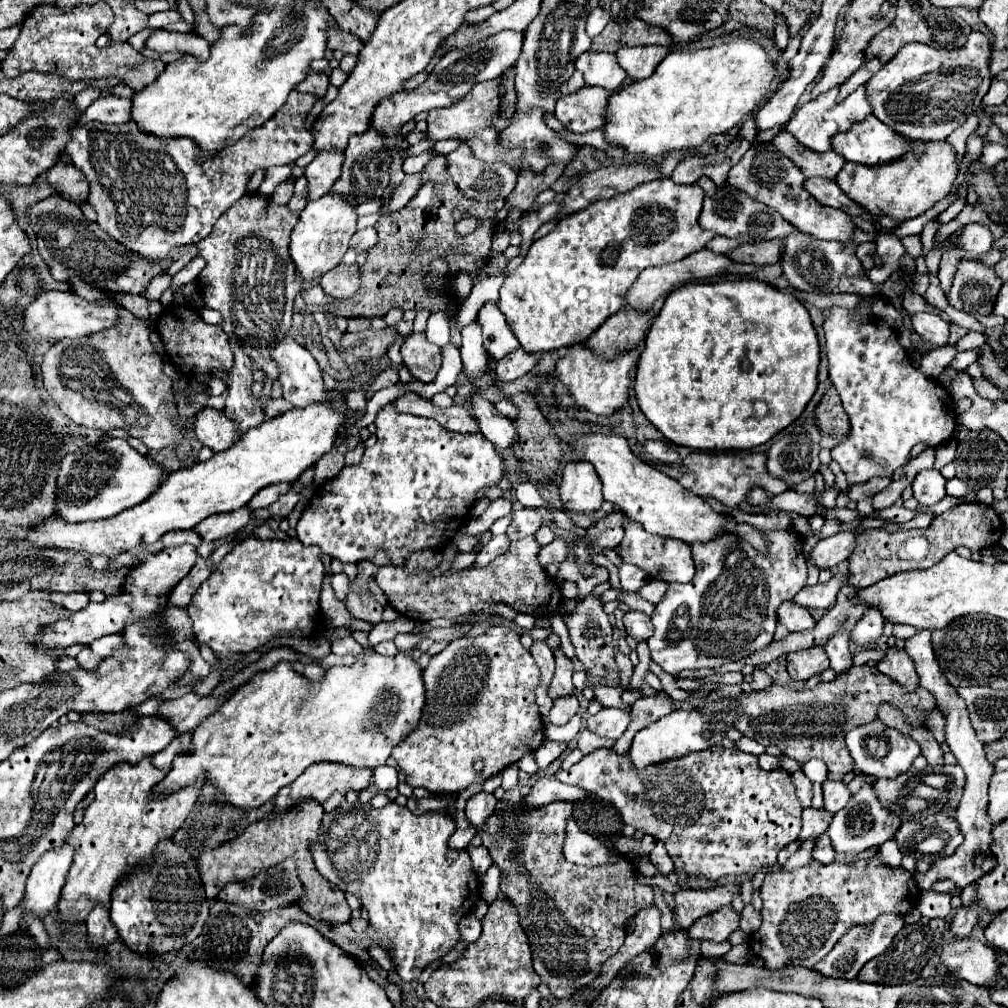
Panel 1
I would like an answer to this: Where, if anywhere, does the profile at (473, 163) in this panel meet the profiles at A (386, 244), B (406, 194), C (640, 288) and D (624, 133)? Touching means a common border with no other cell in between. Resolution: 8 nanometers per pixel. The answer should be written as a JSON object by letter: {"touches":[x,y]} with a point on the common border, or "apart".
{"A":{"touches":[455,183]},"B":"apart","C":"apart","D":"apart"}

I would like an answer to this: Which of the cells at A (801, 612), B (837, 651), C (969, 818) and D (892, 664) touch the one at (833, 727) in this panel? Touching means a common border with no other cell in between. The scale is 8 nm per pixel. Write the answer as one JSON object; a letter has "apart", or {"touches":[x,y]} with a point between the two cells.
{"A":"apart","B":{"touches":[846,670]},"C":{"touches":[930,693]},"D":{"touches":[894,679]}}

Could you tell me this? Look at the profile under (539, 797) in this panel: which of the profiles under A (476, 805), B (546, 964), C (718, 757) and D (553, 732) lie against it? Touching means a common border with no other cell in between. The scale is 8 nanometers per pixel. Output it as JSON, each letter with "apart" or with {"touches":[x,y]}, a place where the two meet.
{"A":"apart","B":{"touches":[544,804]},"C":{"touches":[570,783]},"D":"apart"}

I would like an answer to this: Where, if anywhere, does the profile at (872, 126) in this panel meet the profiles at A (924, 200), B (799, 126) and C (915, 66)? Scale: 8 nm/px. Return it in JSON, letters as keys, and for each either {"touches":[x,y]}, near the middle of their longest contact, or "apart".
{"A":{"touches":[880,163]},"B":{"touches":[849,129]},"C":{"touches":[890,127]}}

